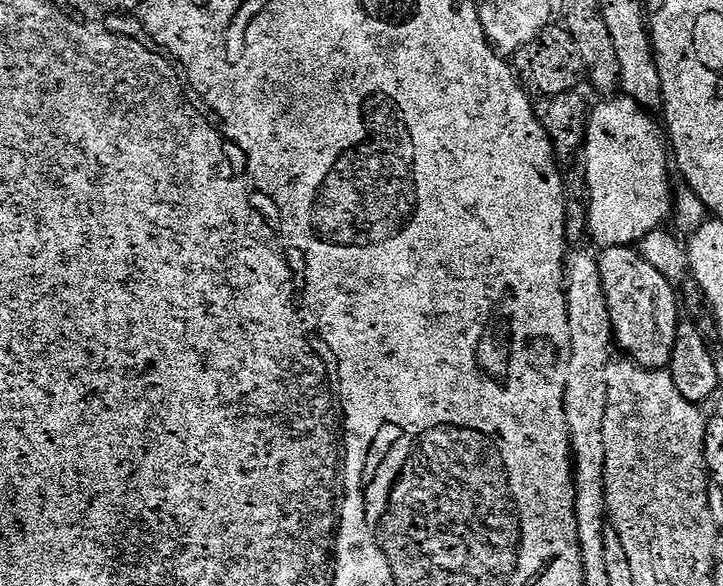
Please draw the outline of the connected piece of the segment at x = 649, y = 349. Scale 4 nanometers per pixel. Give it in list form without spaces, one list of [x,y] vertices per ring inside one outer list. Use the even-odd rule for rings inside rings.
[[[635,247],[606,248],[599,253],[602,286],[610,310],[612,335],[625,357],[644,368],[667,369],[672,362],[676,327],[682,313],[676,309],[673,281],[662,278]]]

